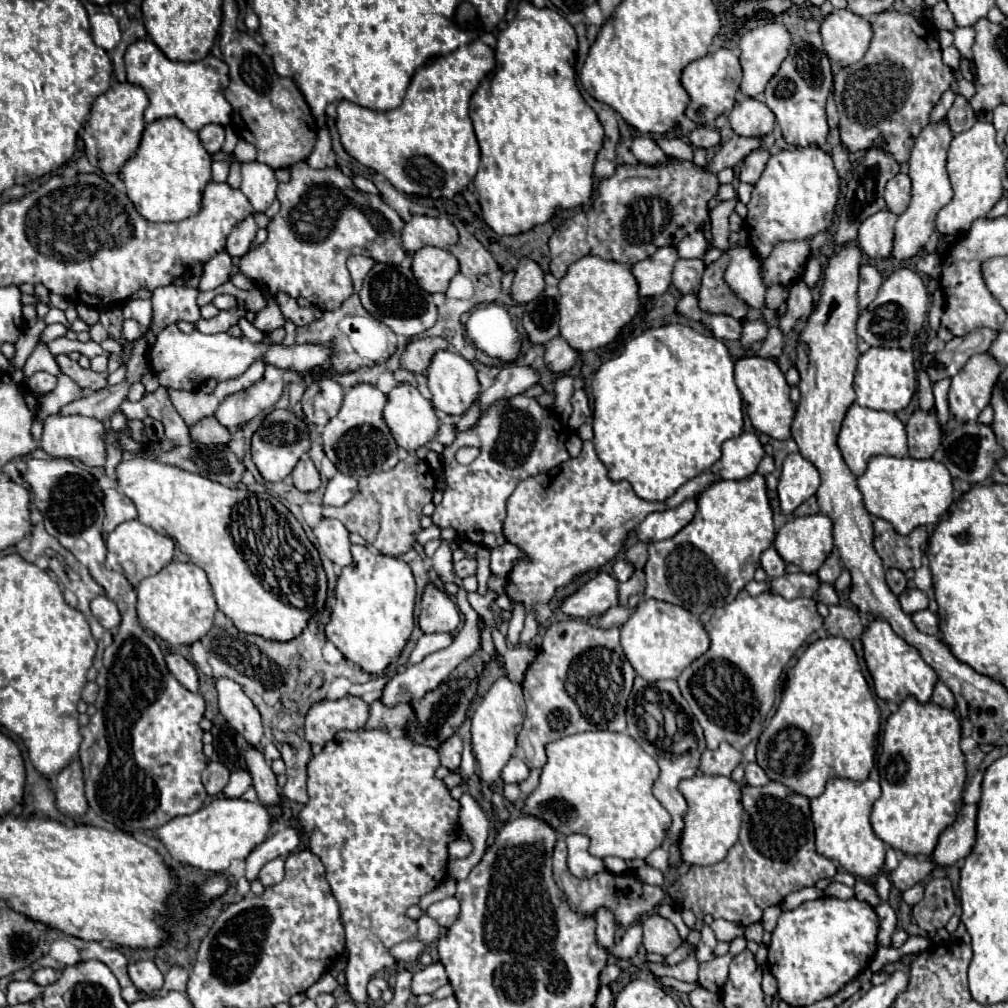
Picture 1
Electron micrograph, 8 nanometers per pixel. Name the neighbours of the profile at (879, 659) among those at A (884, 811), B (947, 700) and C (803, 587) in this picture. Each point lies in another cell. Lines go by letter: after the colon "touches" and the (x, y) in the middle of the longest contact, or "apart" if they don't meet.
A: touches (916, 698)
B: touches (933, 689)
C: apart

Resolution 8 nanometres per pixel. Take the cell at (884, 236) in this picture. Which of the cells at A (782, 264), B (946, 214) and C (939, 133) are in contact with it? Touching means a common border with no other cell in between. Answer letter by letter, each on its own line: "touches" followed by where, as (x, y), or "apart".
A: apart
B: apart
C: touches (893, 235)

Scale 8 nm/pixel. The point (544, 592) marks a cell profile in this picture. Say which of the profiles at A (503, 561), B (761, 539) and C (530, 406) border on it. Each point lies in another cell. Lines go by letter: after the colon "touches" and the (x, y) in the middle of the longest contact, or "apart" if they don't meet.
A: touches (517, 560)
B: touches (706, 487)
C: touches (515, 488)

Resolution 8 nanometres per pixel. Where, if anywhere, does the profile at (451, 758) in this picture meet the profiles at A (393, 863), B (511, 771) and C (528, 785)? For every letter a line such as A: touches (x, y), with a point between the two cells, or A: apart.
A: touches (438, 758)
B: apart
C: apart

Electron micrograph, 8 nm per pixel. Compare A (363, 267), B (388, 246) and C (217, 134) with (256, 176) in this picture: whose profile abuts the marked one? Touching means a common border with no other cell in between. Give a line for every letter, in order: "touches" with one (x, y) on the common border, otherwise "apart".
A: apart
B: touches (276, 190)
C: apart

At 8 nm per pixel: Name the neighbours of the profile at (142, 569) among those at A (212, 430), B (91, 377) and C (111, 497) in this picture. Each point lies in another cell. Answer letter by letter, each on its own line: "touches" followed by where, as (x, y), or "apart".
A: apart
B: apart
C: touches (119, 524)

